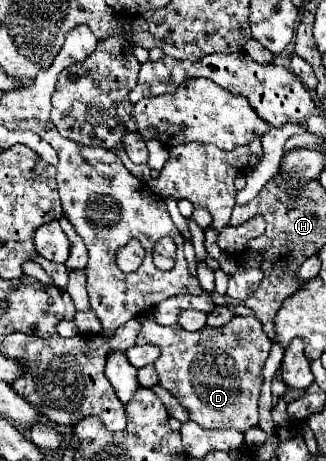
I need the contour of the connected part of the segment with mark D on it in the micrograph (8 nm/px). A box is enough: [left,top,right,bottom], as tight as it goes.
[135,314,271,432]

